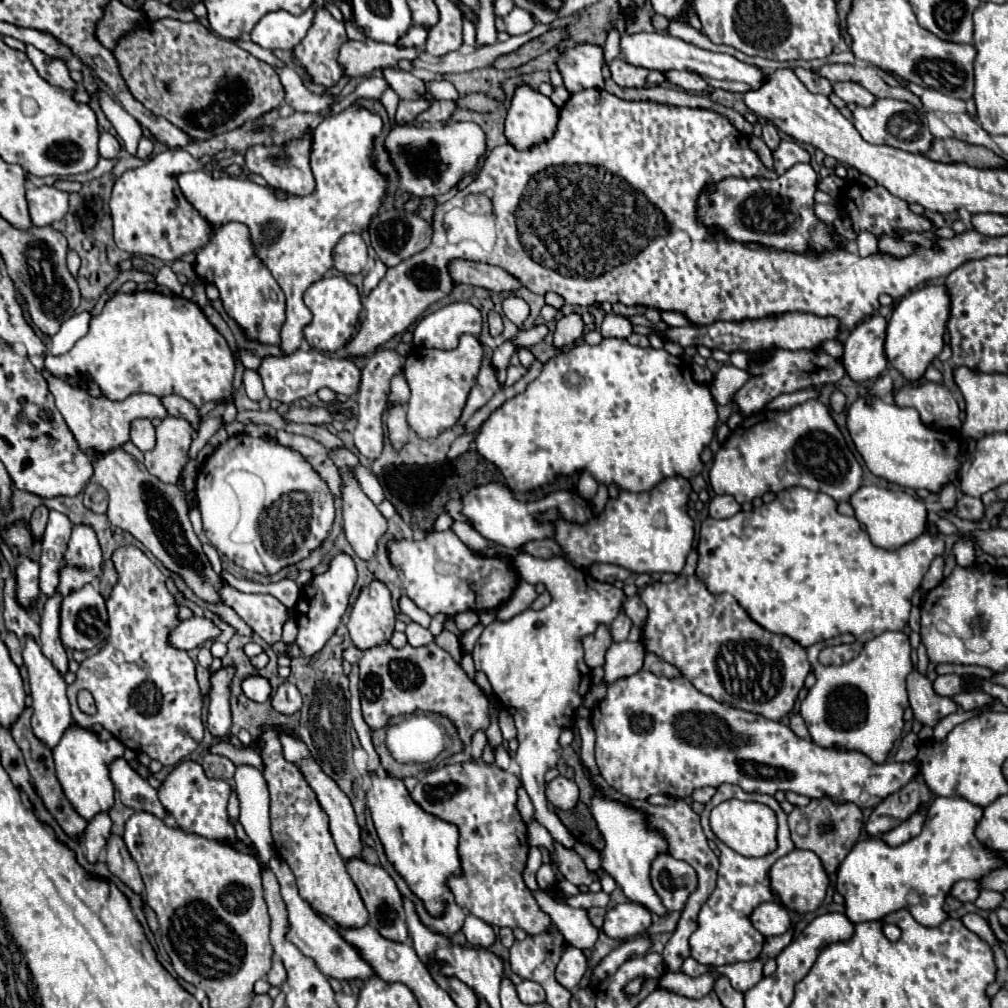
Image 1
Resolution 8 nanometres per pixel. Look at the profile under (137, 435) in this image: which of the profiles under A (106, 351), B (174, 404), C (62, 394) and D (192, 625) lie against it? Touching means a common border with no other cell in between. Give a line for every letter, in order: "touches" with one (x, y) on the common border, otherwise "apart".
A: apart
B: apart
C: touches (134, 420)
D: apart

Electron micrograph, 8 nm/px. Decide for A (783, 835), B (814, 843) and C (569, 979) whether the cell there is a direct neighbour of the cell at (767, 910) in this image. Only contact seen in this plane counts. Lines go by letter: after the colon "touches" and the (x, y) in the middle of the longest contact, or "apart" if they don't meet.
A: touches (751, 921)
B: apart
C: apart

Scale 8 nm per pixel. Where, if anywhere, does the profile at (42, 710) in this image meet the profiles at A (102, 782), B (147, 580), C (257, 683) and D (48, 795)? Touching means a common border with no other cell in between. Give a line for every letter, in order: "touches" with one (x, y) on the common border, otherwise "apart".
A: touches (61, 735)
B: touches (69, 704)
C: apart
D: touches (33, 731)

